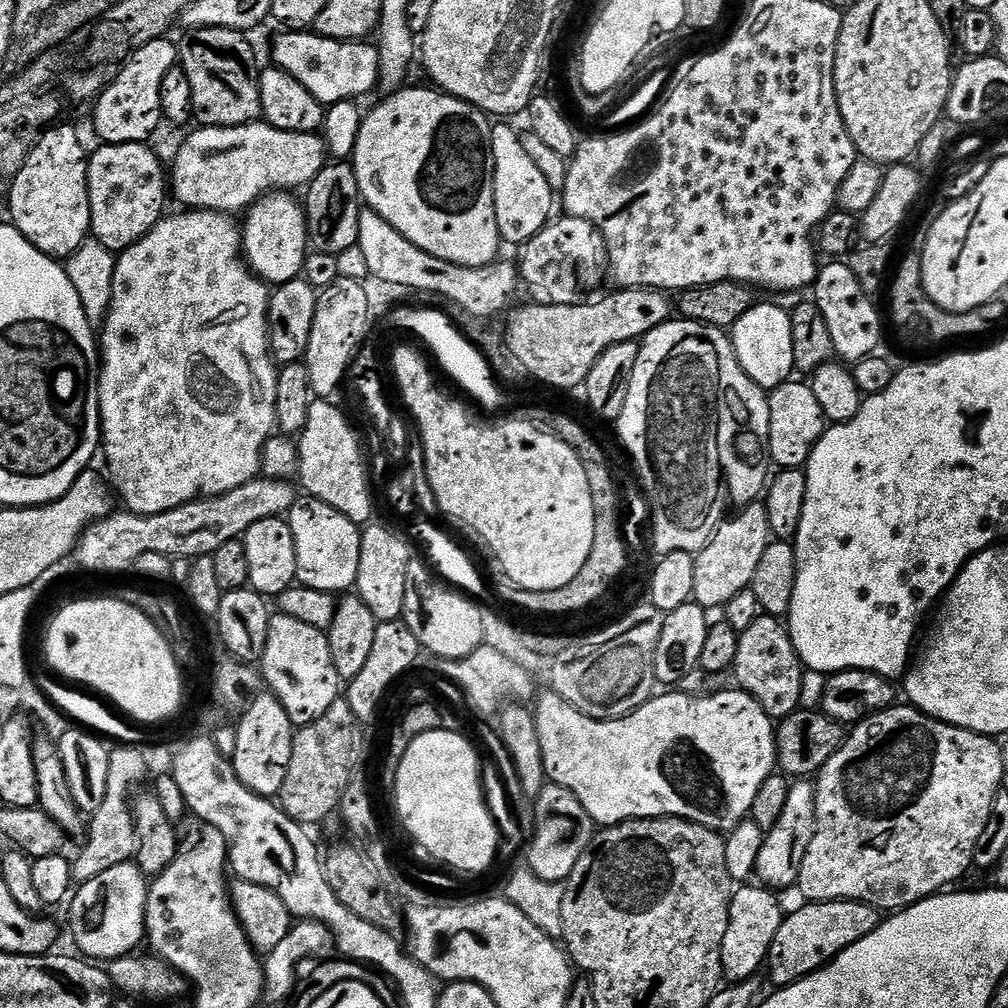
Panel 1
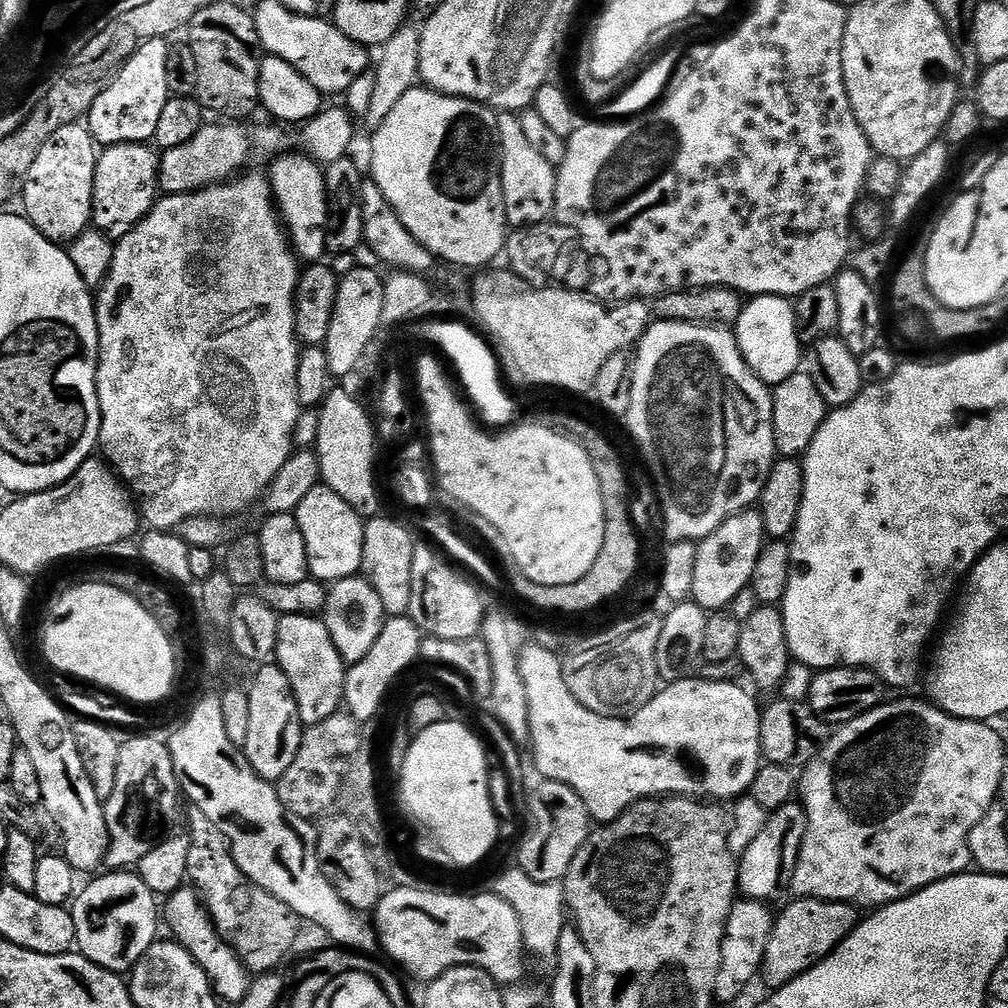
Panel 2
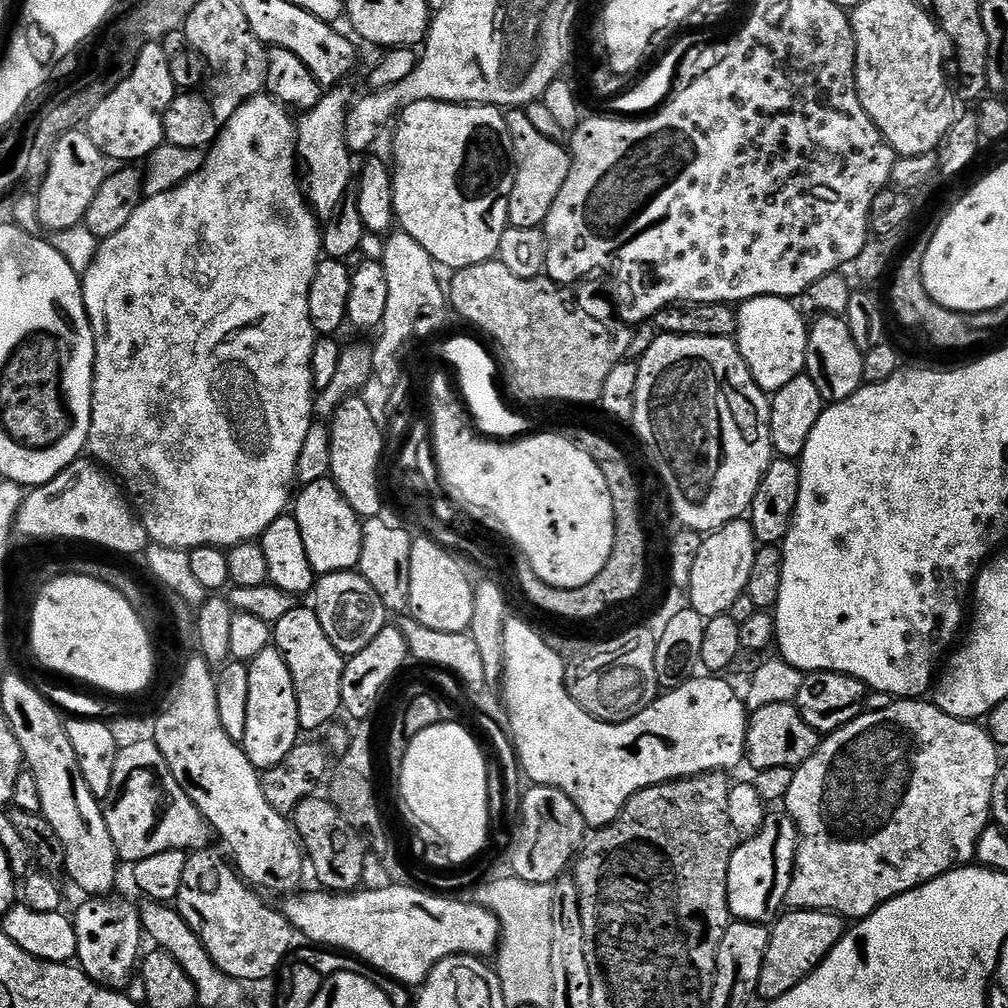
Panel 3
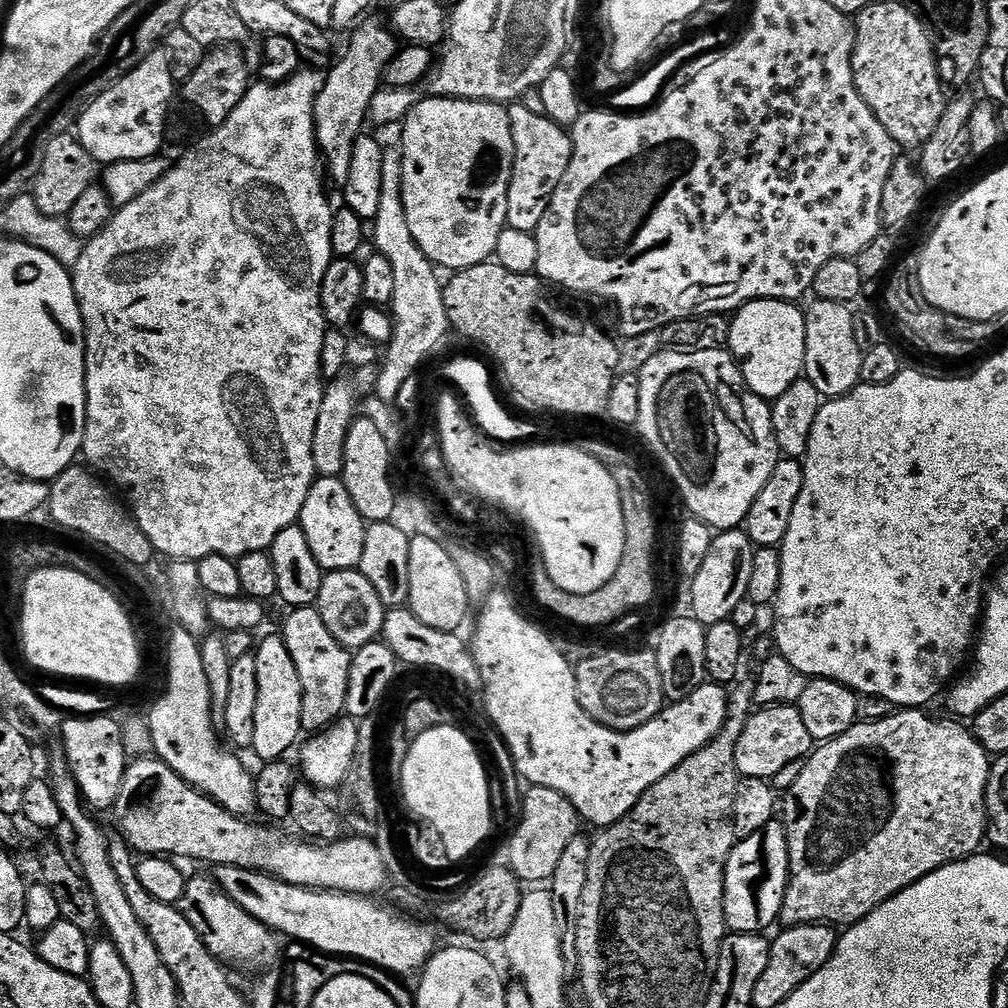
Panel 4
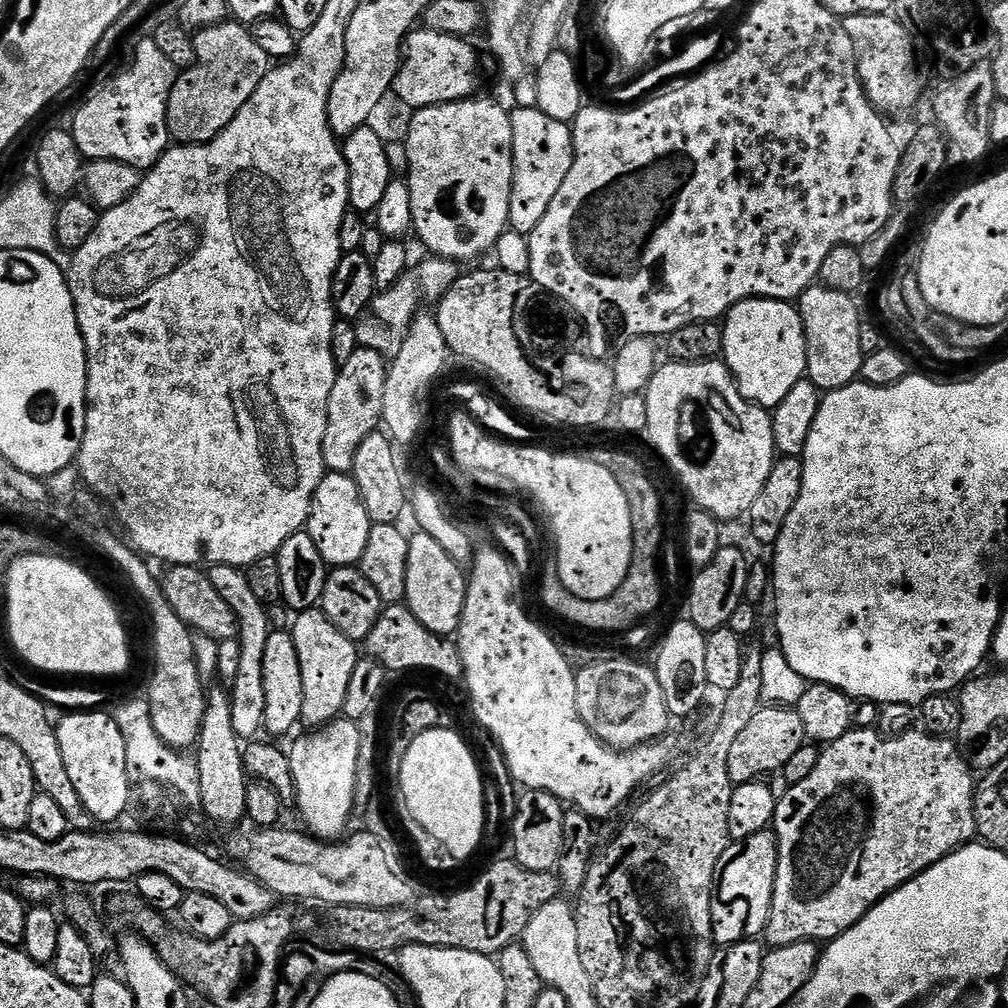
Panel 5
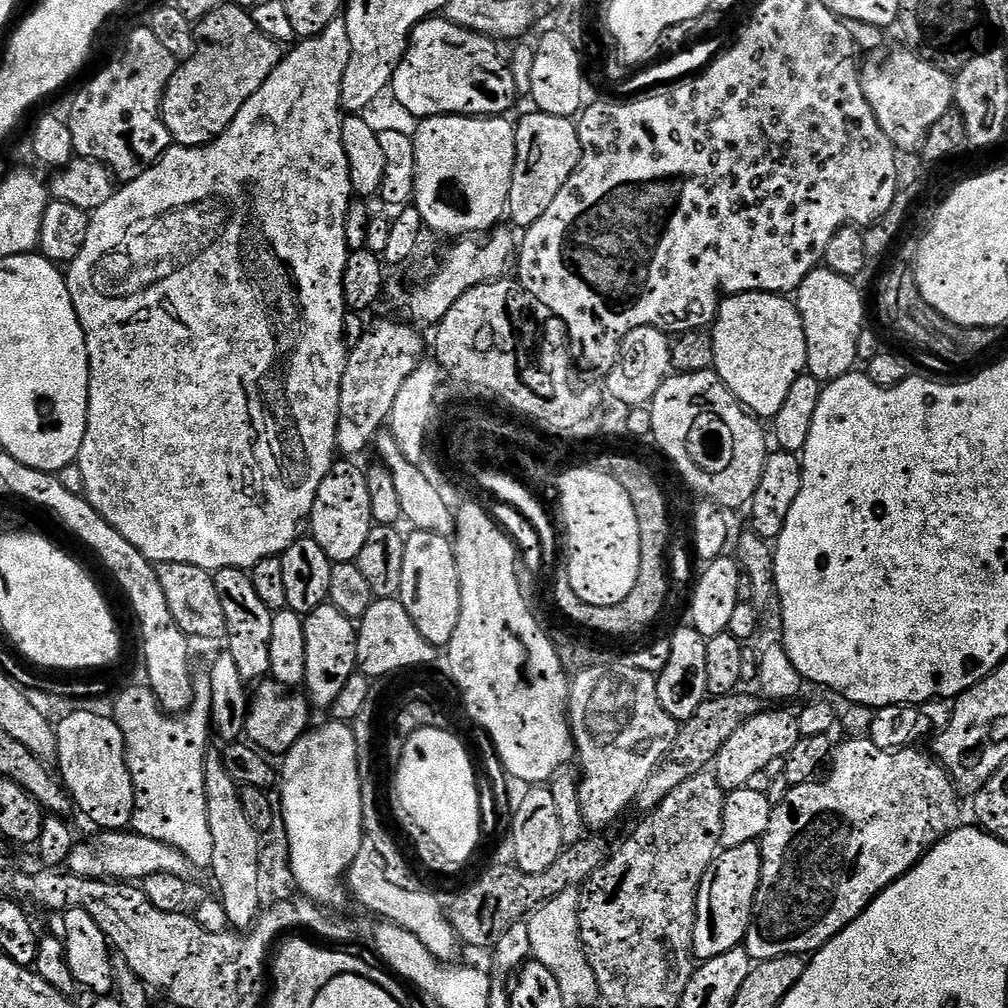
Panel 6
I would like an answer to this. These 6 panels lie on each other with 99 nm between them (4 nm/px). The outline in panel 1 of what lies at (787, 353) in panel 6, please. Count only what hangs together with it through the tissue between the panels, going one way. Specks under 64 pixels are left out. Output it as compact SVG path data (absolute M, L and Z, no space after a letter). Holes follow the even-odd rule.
M753 303L732 325L730 339L742 370L758 387L765 390L774 389L784 383L791 373L788 371L793 371L796 359L790 318L788 312L780 309L778 305Z

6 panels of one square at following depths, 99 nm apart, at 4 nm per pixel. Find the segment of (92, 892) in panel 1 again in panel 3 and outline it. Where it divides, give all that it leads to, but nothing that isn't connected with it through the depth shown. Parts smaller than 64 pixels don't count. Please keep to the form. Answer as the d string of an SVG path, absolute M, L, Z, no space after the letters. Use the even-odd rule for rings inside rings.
M114 896L88 898L83 902L72 918L78 938L79 967L96 984L113 991L123 991L127 989L131 976L133 979L141 955L140 938L143 939L144 933L139 907L126 900L116 900Z

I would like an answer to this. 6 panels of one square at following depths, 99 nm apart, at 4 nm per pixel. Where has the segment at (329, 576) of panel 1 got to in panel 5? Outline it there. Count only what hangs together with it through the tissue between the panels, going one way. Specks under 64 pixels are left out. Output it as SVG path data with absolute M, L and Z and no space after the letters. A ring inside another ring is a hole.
M328 472L312 496L312 509L306 525L306 530L310 538L314 538L314 546L318 546L318 554L322 554L325 564L333 569L359 565L362 553L366 551L366 538L370 538L372 525L356 479L347 472Z

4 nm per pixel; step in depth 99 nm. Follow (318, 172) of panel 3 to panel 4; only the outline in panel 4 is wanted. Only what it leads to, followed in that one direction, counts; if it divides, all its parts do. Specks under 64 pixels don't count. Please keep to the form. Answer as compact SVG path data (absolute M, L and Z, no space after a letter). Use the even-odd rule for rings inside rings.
M363 24L351 33L352 41L349 42L344 57L329 70L328 76L326 72L323 77L312 111L316 123L316 146L326 165L327 179L331 183L333 180L336 186L343 186L348 180L350 158L354 158L354 142L365 131L364 120L366 124L372 99L380 91L388 65L398 51L397 37L387 27L384 29L380 24Z

